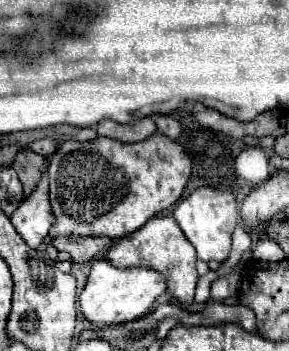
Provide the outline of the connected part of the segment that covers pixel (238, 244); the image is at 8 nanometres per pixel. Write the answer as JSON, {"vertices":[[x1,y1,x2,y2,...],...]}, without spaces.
{"vertices":[[236,226,234,234,232,234,232,252,230,252,228,260,226,260,224,264,220,264,218,274,220,274,220,276,228,274,228,272,232,270,232,266,240,260,240,256,250,250,250,246,252,246,252,236,250,236,250,232,248,232,244,226]]}

